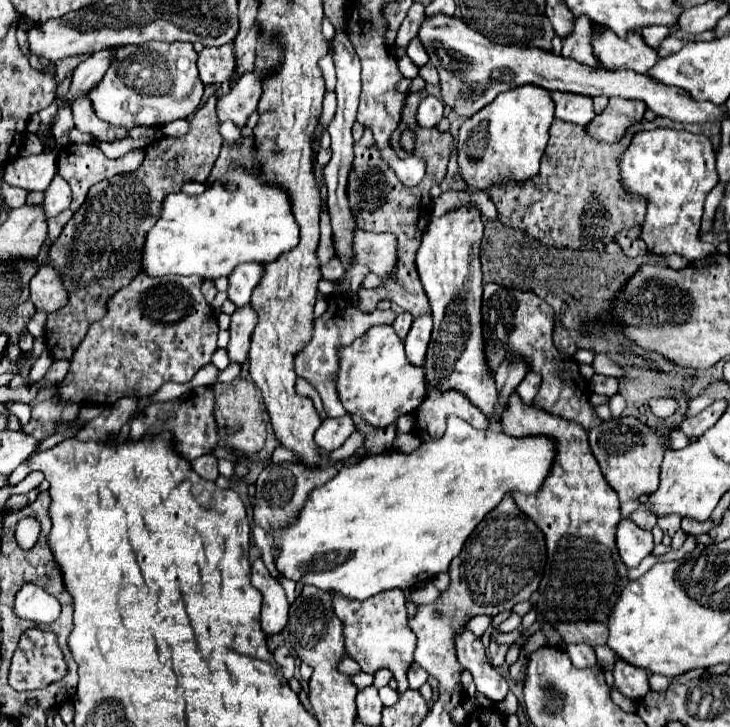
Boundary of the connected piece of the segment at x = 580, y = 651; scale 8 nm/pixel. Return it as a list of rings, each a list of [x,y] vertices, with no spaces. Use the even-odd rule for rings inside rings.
[[[569,644],[565,652],[571,656],[571,662],[577,668],[589,668],[589,666],[595,666],[597,664],[597,658],[595,658],[593,648],[587,648],[585,644]]]

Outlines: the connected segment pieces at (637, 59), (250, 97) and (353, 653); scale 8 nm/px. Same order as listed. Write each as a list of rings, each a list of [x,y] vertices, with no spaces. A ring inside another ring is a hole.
[[[611,30],[603,32],[603,36],[593,36],[593,52],[607,70],[627,68],[639,74],[647,74],[659,60],[657,50],[643,44],[639,32],[631,32],[627,38],[615,36]]]
[[[255,72],[243,74],[231,88],[227,96],[223,96],[217,104],[219,120],[233,120],[237,126],[245,126],[247,118],[257,110],[257,102],[261,98],[259,76]]]
[[[399,588],[387,590],[365,602],[333,594],[333,608],[335,608],[337,618],[345,624],[343,634],[345,634],[347,656],[353,658],[363,668],[363,672],[369,672],[369,674],[375,674],[377,670],[387,668],[397,680],[397,690],[405,692],[407,690],[407,670],[413,662],[417,640],[407,624],[403,590]]]

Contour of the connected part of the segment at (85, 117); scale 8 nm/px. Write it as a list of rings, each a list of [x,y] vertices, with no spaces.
[[[89,94],[77,96],[71,102],[71,110],[73,110],[73,118],[75,118],[75,128],[79,132],[87,132],[97,140],[105,140],[105,142],[113,142],[113,140],[121,140],[127,138],[129,130],[127,128],[119,128],[119,126],[111,126],[105,120],[97,118],[93,104],[89,100]]]

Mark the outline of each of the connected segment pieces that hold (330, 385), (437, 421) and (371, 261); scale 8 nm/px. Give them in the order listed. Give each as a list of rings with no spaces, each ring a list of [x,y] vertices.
[[[333,258],[329,264],[321,266],[321,274],[325,280],[333,282],[337,286],[337,290],[329,296],[329,304],[327,304],[327,310],[323,312],[323,316],[319,316],[315,320],[315,332],[313,332],[313,340],[307,344],[307,348],[303,348],[299,352],[299,356],[295,358],[295,372],[299,378],[307,380],[321,396],[323,400],[323,406],[325,406],[325,412],[327,416],[345,416],[345,408],[343,404],[339,402],[339,396],[337,396],[337,382],[335,382],[335,376],[339,372],[339,350],[347,344],[353,344],[355,338],[363,336],[363,332],[367,332],[367,328],[375,326],[375,324],[391,324],[396,318],[395,312],[391,309],[386,311],[374,310],[371,313],[361,312],[359,308],[353,306],[351,300],[347,300],[341,292],[341,278],[343,278],[343,266],[339,264],[337,258]]]
[[[451,388],[447,392],[437,392],[437,390],[433,392],[431,390],[427,394],[423,404],[415,412],[417,428],[423,430],[423,422],[425,422],[429,436],[439,438],[439,436],[443,436],[445,426],[447,426],[447,418],[451,414],[463,418],[473,428],[479,428],[479,430],[489,428],[487,416],[477,406],[473,406],[463,392],[459,392],[455,388]]]
[[[355,232],[355,262],[367,264],[381,278],[391,278],[397,272],[397,238],[393,234]]]

